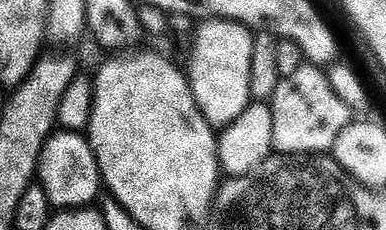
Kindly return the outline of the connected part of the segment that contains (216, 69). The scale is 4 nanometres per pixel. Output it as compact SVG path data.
M224 18L200 22L203 23L195 34L185 73L191 84L191 95L205 120L212 128L222 128L235 120L253 101L250 64L253 60L254 37L242 22L231 22Z

